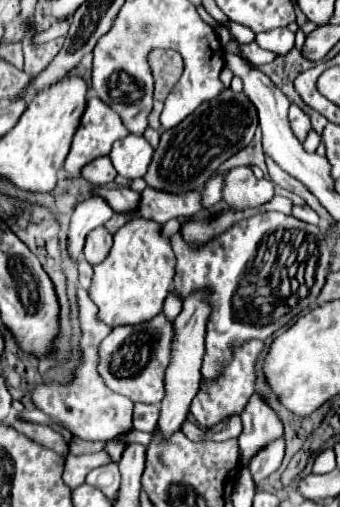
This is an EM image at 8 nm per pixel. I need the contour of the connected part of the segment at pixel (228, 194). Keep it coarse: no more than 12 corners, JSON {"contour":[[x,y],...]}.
{"contour":[[248,166],[230,168],[222,200],[232,210],[262,206],[274,184]]}

